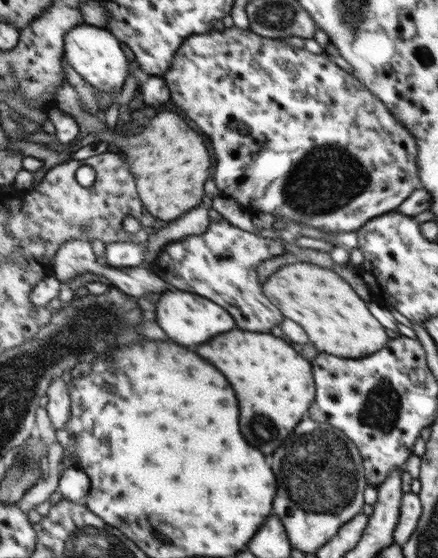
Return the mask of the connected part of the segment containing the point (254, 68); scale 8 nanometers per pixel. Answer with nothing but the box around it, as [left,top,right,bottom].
[163,25,422,234]

